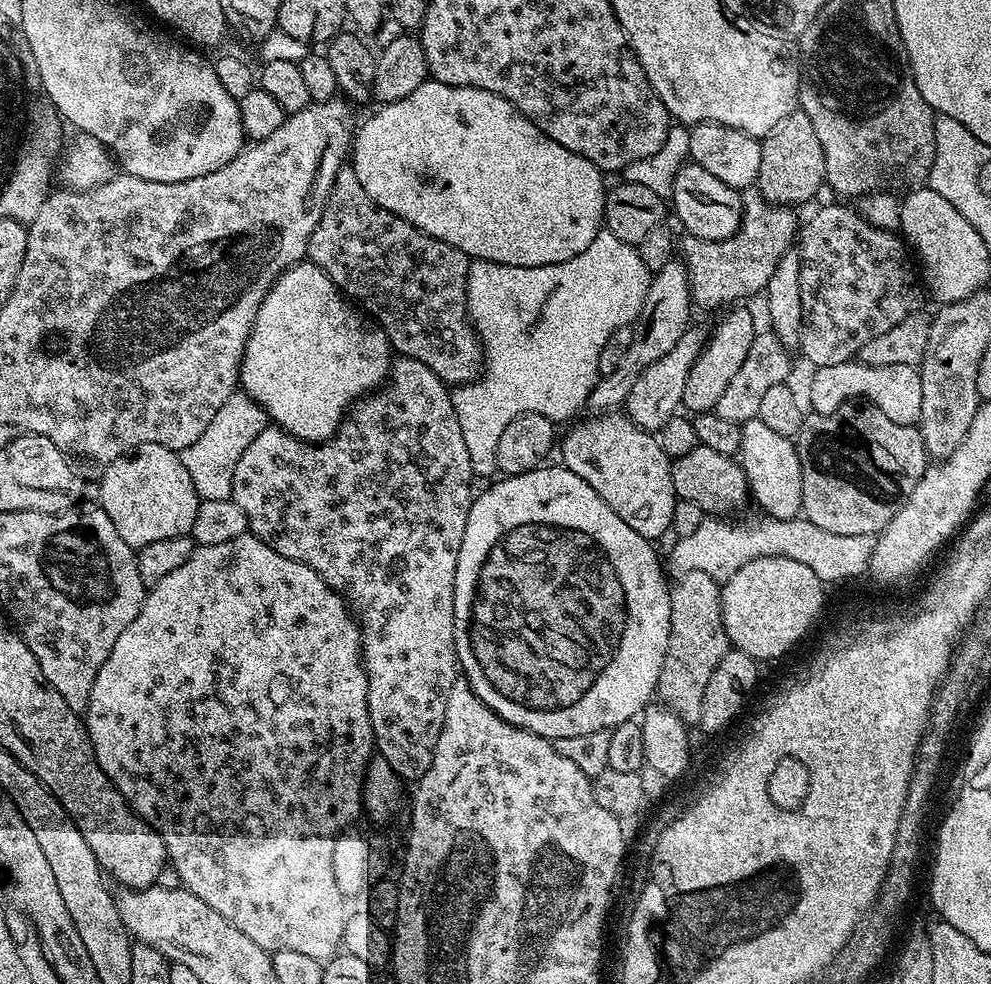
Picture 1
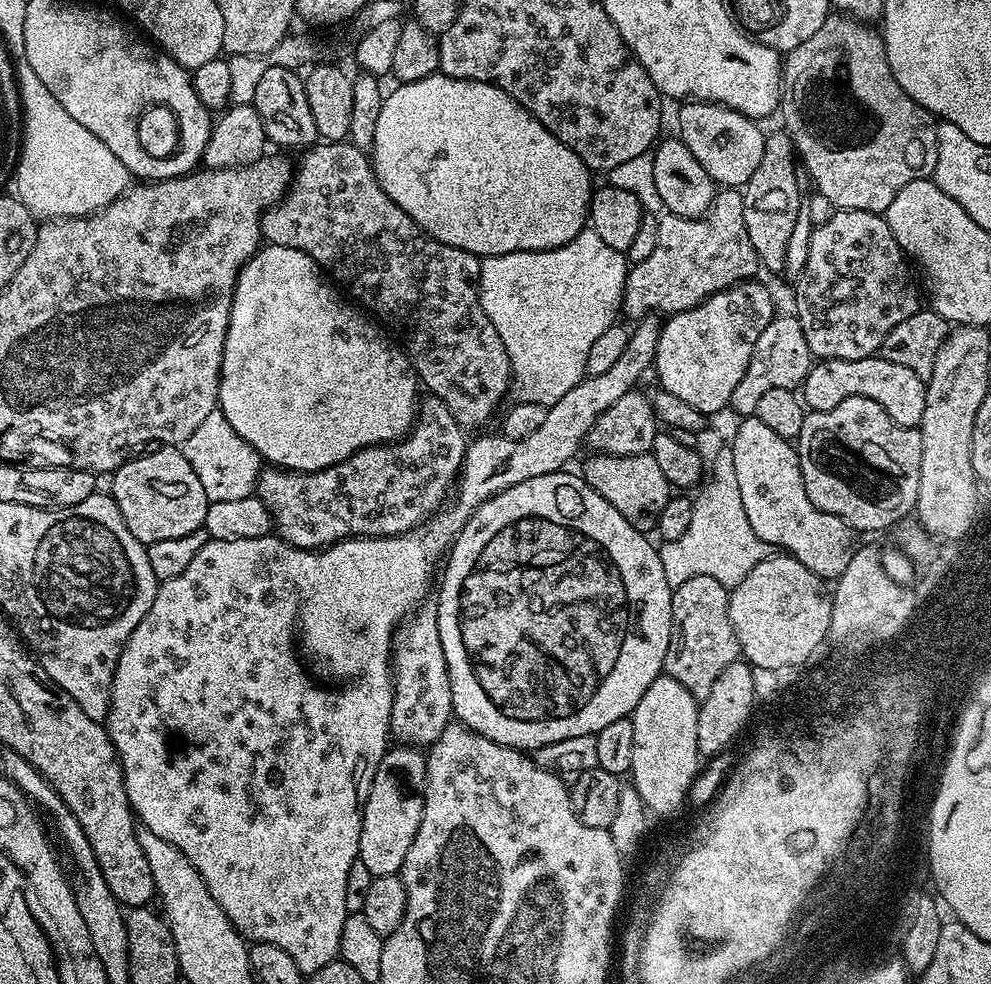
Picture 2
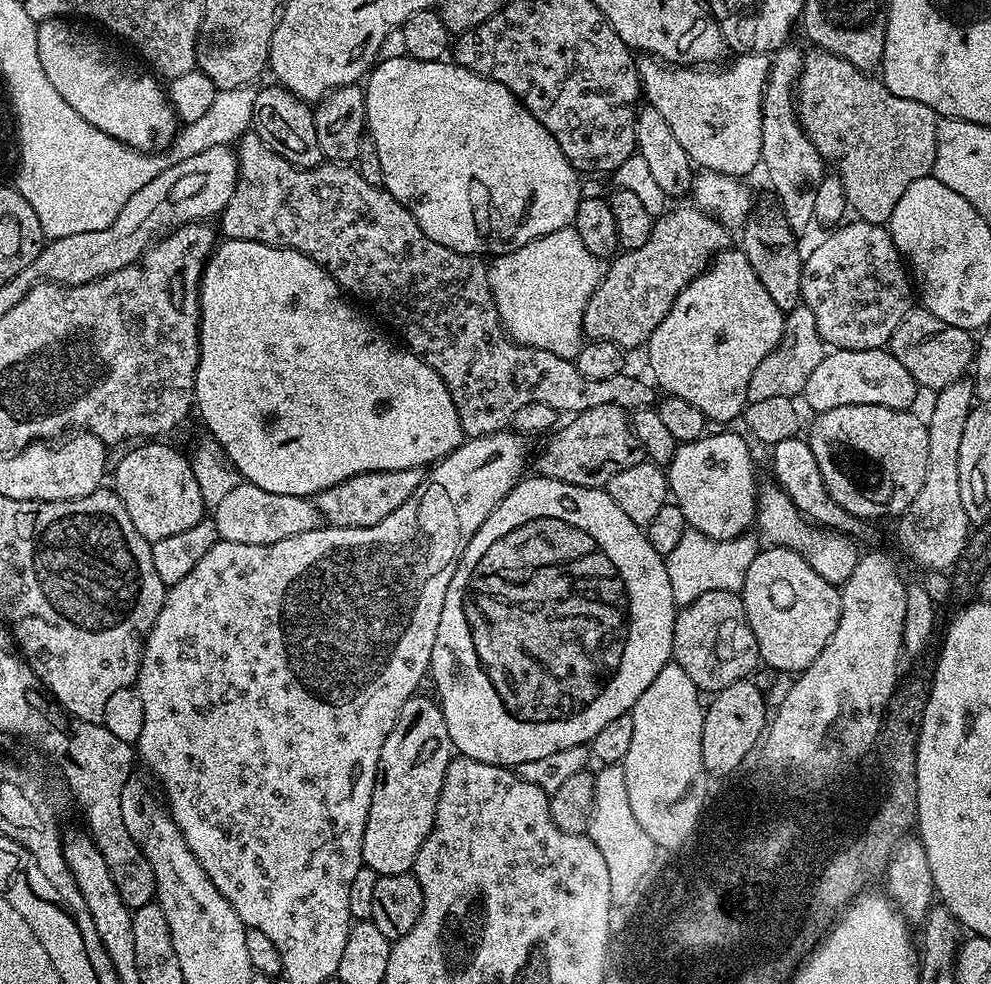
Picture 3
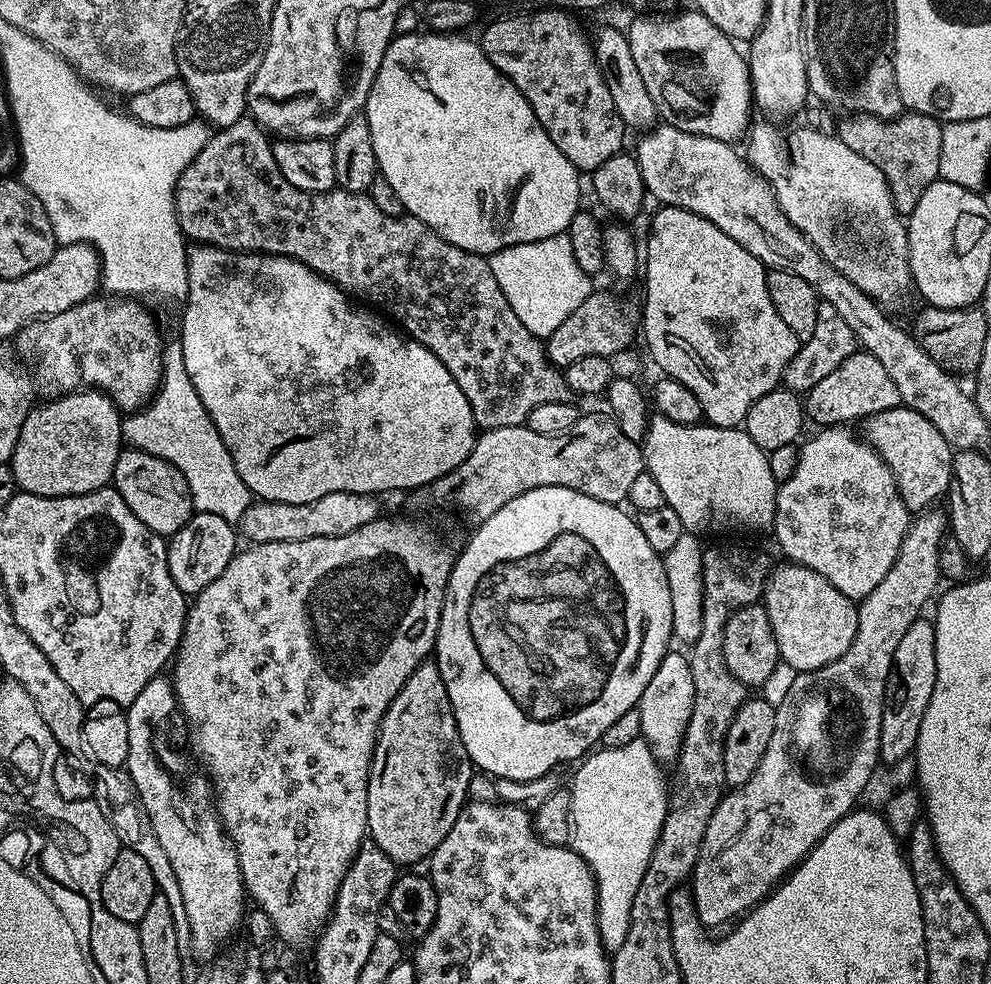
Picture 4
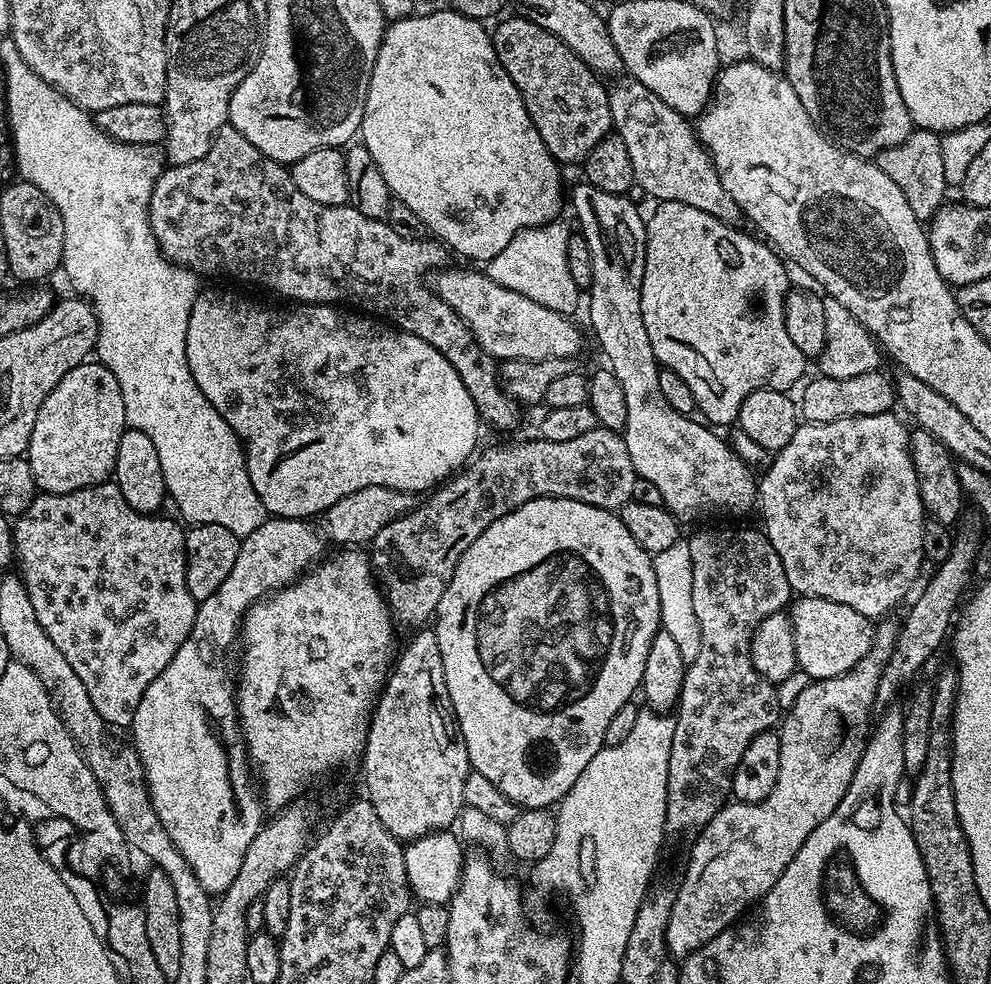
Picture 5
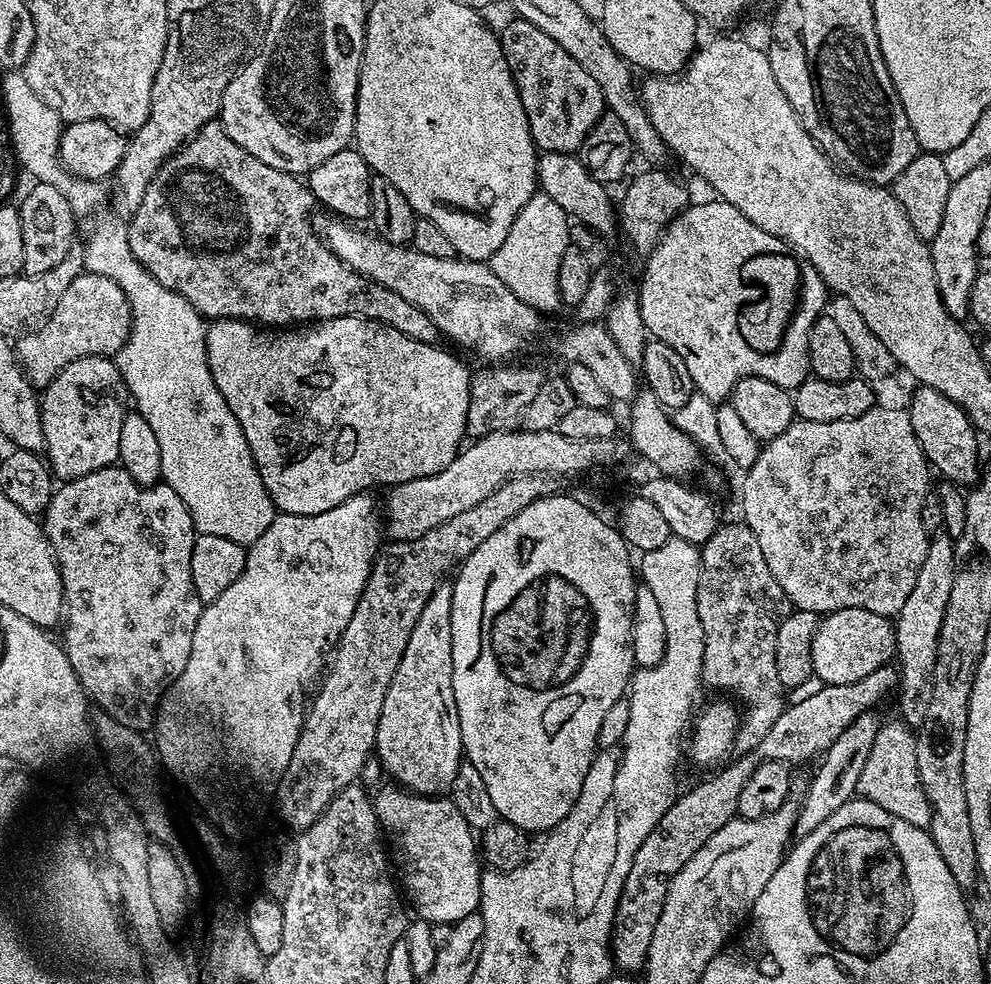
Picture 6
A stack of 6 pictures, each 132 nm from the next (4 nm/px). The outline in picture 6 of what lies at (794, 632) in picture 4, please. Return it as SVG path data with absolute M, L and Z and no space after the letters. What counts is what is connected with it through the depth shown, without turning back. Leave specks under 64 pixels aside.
M843 608L837 612L827 613L817 623L812 636L812 671L815 679L824 684L849 684L874 674L874 670L885 667L892 660L896 651L896 629L893 621L887 616L879 616L865 608Z

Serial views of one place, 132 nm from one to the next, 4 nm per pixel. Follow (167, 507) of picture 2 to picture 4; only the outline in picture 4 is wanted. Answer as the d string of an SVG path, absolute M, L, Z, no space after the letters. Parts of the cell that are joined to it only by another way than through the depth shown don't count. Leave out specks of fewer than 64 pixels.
M135 450L121 451L114 466L112 484L126 506L130 506L134 518L138 518L138 522L145 524L157 536L172 537L194 515L192 495L188 492L184 475L171 462L154 454Z

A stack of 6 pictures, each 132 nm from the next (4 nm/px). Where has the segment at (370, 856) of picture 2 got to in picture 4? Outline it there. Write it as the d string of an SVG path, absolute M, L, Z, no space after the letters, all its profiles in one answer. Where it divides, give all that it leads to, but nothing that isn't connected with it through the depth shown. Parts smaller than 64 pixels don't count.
M425 662L410 674L404 683L404 689L394 698L388 707L384 721L376 738L376 750L372 754L372 768L368 772L368 815L367 835L371 843L380 847L397 866L427 861L432 851L440 845L442 838L450 834L460 809L466 803L464 795L468 792L468 783L472 780L474 765L462 746L460 731L442 682L442 674L435 663Z

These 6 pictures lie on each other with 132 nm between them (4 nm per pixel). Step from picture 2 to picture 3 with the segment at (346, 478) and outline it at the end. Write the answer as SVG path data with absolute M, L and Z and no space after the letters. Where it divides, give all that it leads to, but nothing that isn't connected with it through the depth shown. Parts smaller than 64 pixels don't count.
M419 467L398 470L397 472L367 472L358 474L346 482L338 482L338 486L330 486L316 493L314 503L321 517L329 525L337 528L365 528L374 526L386 518L386 514L394 514L402 502L406 502L416 487L422 482Z

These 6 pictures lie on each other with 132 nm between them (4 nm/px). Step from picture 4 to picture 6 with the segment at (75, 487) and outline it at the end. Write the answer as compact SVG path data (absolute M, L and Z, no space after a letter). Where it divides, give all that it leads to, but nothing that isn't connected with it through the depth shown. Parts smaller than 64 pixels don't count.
M87 356L70 362L43 389L40 417L46 463L60 482L77 480L91 472L113 467L120 458L126 389L120 371L107 356Z

